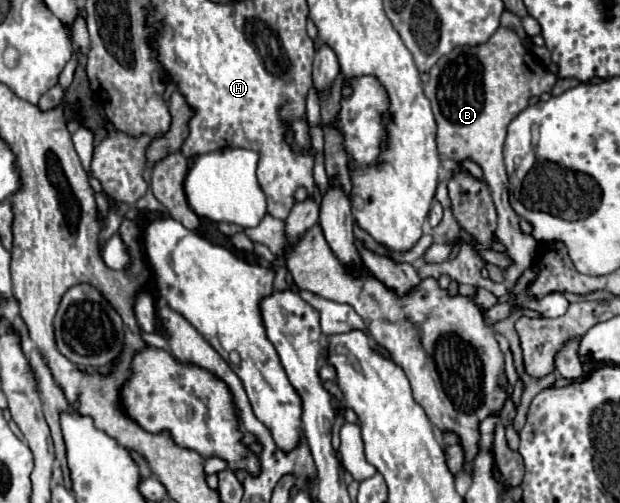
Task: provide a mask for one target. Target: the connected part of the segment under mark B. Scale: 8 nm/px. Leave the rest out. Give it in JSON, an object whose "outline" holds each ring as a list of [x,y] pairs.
{"outline":[[[498,28],[482,46],[458,46],[450,54],[442,56],[430,68],[430,80],[424,86],[424,94],[432,102],[434,120],[438,124],[438,152],[452,160],[468,158],[484,172],[484,180],[498,214],[496,236],[506,246],[506,254],[514,262],[506,270],[506,282],[510,284],[514,284],[518,276],[534,264],[538,244],[532,236],[520,232],[520,216],[508,202],[508,174],[502,158],[506,128],[528,106],[532,96],[550,92],[554,84],[556,76],[536,62],[518,34],[514,30]]]}

